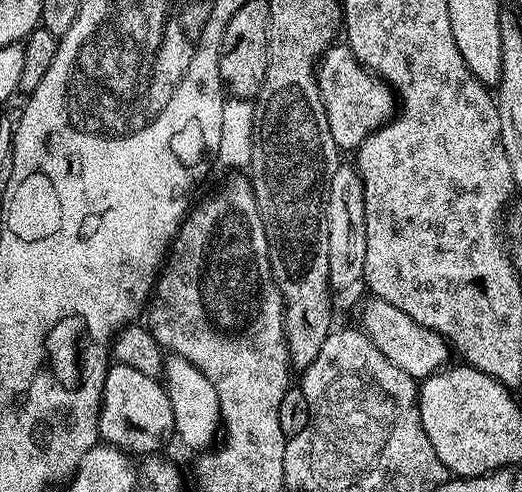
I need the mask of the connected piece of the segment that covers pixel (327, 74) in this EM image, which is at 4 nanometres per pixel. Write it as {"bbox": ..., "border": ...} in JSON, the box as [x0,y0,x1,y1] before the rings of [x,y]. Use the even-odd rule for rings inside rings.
{"bbox":[316,44,395,151],"border":[[[334,44],[321,55],[316,63],[317,87],[323,100],[323,108],[327,124],[331,128],[331,136],[335,136],[335,144],[338,151],[356,151],[361,141],[373,130],[384,126],[395,114],[395,95],[388,82],[369,73],[364,66],[358,62],[357,57],[350,52],[349,47],[344,44]]]}

